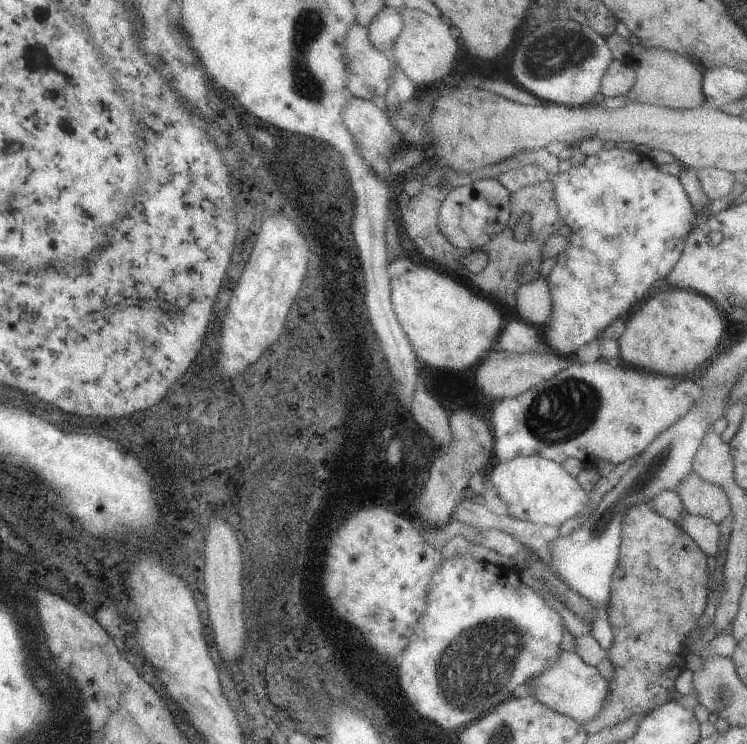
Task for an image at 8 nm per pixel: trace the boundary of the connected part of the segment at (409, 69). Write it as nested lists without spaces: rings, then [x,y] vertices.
[[[402,8],[398,12],[402,16],[403,29],[391,49],[396,66],[418,84],[432,84],[449,78],[458,52],[458,38],[452,34],[452,24],[443,16],[432,16],[422,10]]]

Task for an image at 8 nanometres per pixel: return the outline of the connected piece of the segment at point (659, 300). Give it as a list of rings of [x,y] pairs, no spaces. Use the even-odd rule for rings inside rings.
[[[670,288],[639,304],[640,308],[634,308],[632,316],[625,318],[626,328],[618,336],[620,358],[624,362],[658,374],[684,376],[716,356],[724,336],[724,320],[711,298],[684,288]]]

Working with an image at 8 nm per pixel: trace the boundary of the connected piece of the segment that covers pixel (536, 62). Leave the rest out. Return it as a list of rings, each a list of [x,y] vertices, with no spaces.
[[[553,17],[550,22],[542,22],[518,38],[512,54],[512,76],[517,85],[519,83],[524,90],[536,95],[540,102],[579,107],[594,102],[594,96],[600,90],[602,77],[613,59],[607,39],[593,27],[579,23],[575,19]]]

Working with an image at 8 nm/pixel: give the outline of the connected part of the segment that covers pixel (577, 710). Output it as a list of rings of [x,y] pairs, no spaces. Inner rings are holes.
[[[562,649],[552,667],[548,666],[542,674],[534,676],[529,682],[535,690],[532,695],[534,700],[538,700],[540,704],[544,704],[556,712],[574,718],[581,725],[584,722],[590,722],[594,716],[598,716],[598,712],[604,708],[606,696],[610,692],[608,680],[600,674],[597,667],[582,662],[582,658],[576,656],[572,651]]]

